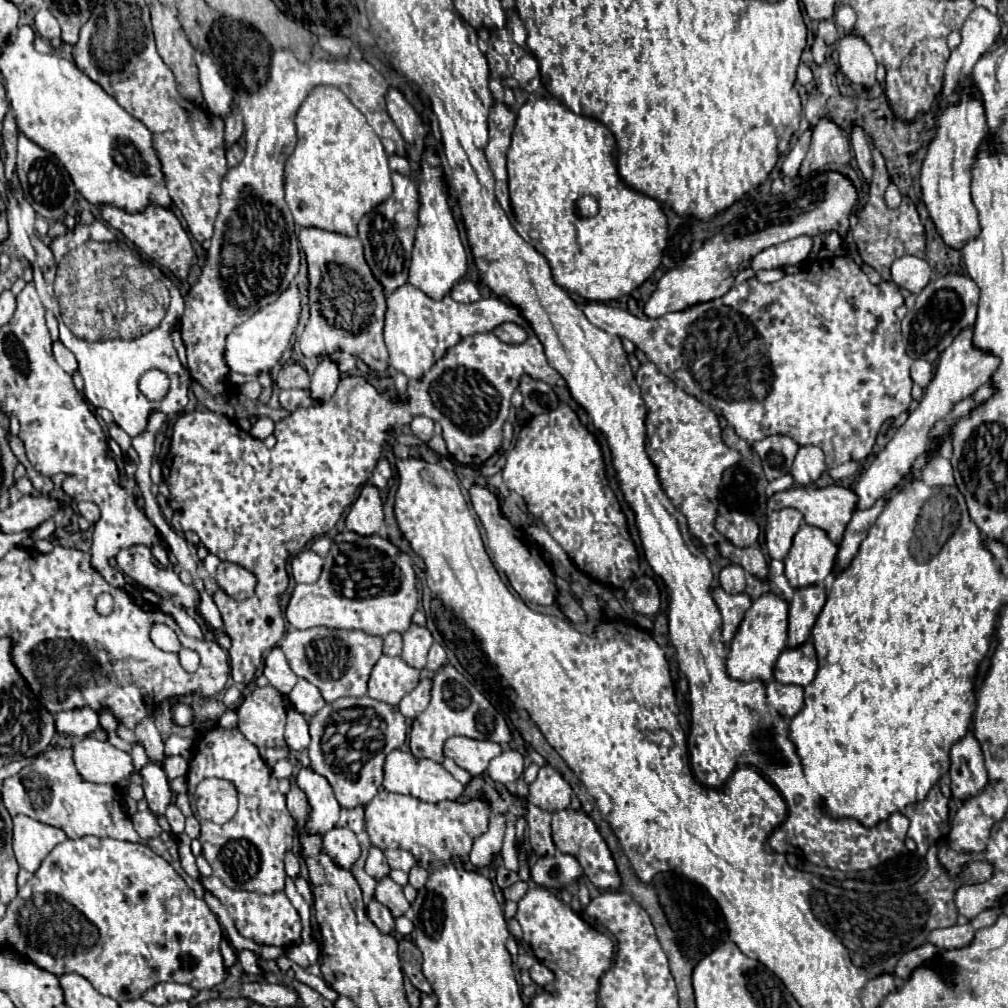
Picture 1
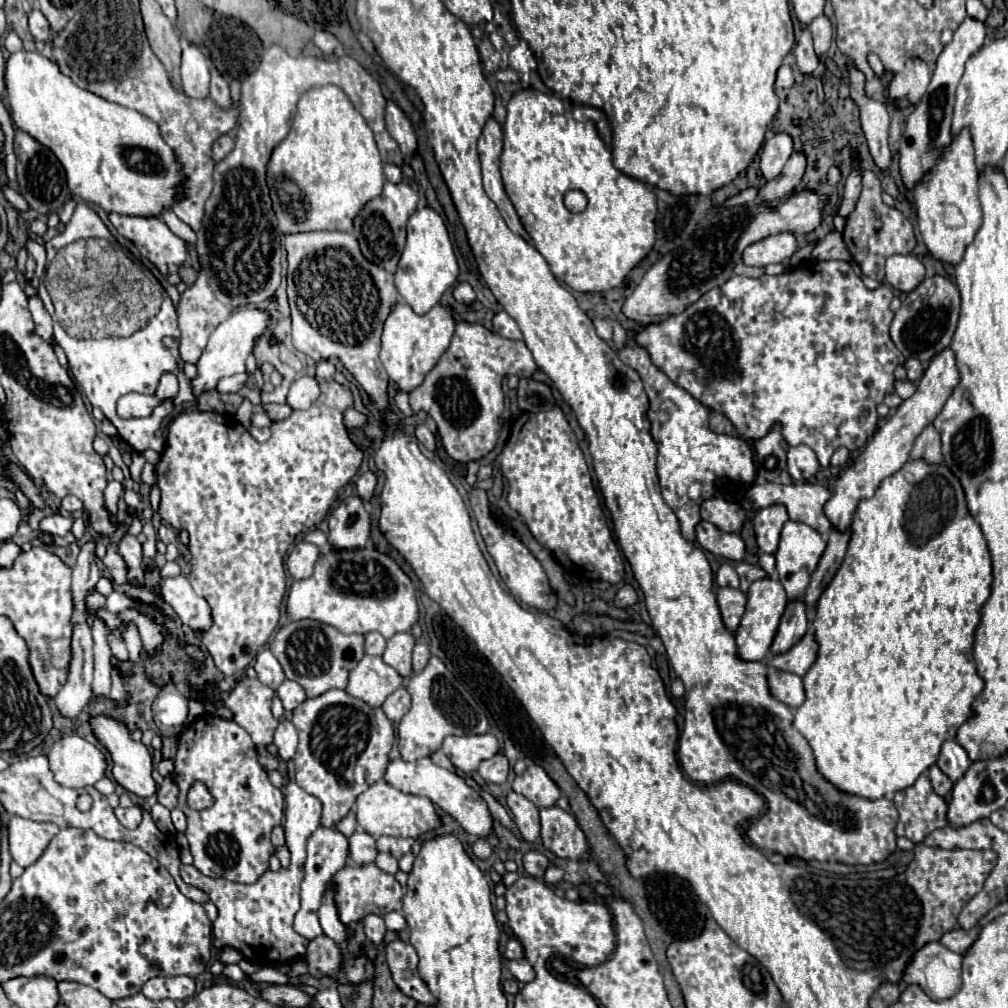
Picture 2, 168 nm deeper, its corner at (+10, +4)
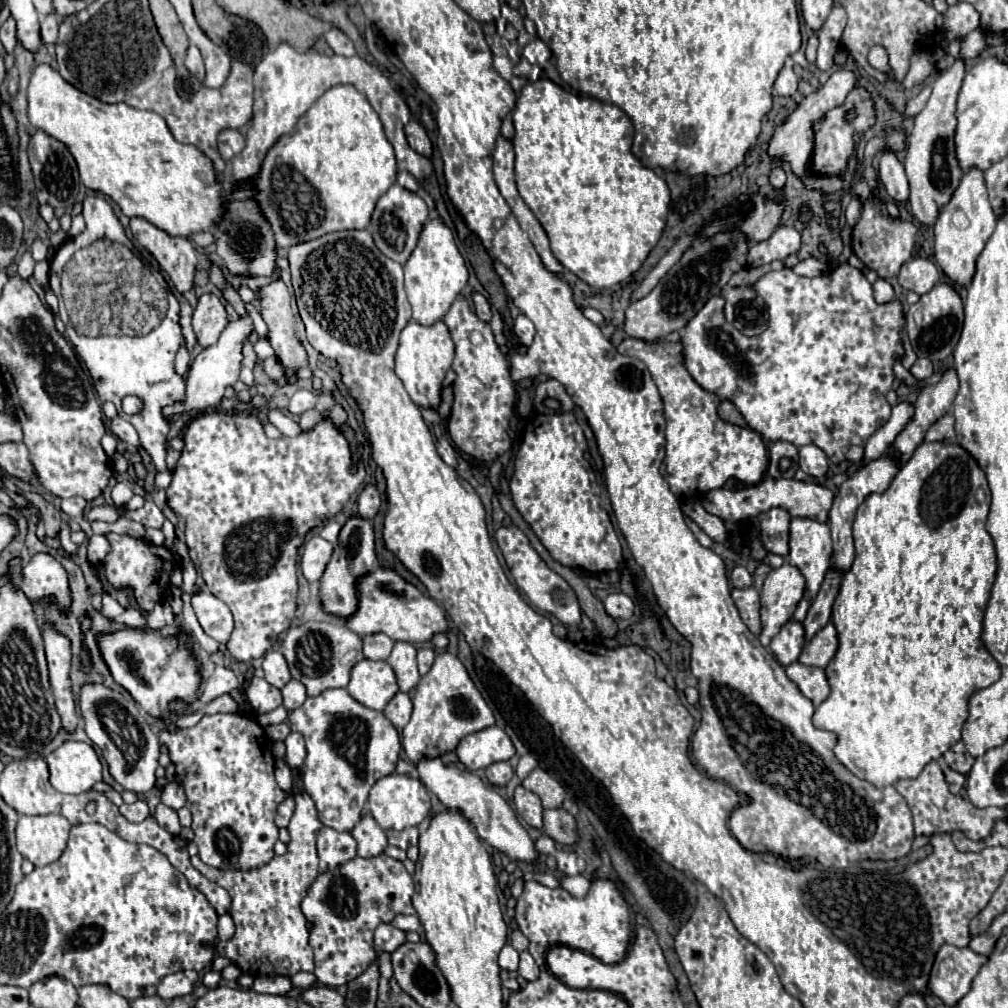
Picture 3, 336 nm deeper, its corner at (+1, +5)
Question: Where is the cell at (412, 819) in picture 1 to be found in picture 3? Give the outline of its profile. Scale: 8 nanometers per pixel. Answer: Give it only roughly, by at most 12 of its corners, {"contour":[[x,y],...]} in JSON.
{"contour":[[401,773],[369,793],[383,829],[419,825],[431,811],[425,785]]}

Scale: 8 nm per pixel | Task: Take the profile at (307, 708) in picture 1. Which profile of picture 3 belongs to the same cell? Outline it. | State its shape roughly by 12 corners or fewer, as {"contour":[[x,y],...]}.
{"contour":[[291,679],[283,689],[283,707],[291,713],[307,699],[305,685]]}

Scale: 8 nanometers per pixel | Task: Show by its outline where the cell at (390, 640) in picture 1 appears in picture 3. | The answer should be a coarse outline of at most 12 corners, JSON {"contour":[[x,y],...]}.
{"contour":[[385,633],[363,637],[367,659],[387,659],[393,641]]}

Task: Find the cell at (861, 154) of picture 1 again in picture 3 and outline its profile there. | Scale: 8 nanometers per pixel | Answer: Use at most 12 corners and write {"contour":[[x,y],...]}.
{"contour":[[853,197],[845,217],[847,225],[853,227],[859,221],[861,205]]}

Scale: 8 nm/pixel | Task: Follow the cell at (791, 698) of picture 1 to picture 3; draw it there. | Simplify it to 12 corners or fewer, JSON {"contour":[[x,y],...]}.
{"contour":[[795,661],[785,667],[801,693],[821,705],[829,681],[821,667]]}

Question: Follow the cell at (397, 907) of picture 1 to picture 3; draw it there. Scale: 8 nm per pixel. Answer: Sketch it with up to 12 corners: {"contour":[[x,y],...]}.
{"contour":[[381,853],[319,873],[301,909],[315,977],[357,979],[373,931],[415,913],[413,879]]}

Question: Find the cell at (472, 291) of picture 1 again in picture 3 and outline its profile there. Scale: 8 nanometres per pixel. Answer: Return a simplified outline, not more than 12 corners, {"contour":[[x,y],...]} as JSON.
{"contour":[[473,293],[475,313],[481,321],[491,321],[489,301]]}

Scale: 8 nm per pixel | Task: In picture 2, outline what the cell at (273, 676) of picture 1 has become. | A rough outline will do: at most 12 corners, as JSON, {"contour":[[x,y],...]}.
{"contour":[[268,648],[258,652],[258,680],[272,690],[286,680]]}

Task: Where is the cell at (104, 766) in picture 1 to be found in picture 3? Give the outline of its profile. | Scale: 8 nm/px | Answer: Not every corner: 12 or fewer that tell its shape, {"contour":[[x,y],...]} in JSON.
{"contour":[[65,741],[45,757],[49,781],[79,795],[101,781],[87,743]]}

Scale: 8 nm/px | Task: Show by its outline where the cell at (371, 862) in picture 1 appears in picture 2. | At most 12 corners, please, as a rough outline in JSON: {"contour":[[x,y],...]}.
{"contour":[[356,830],[350,838],[354,866],[376,860],[376,840]]}

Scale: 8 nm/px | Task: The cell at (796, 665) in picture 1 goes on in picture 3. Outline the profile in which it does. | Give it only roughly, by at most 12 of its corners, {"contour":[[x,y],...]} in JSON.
{"contour":[[827,623],[799,657],[803,665],[827,667],[839,647],[837,629]]}

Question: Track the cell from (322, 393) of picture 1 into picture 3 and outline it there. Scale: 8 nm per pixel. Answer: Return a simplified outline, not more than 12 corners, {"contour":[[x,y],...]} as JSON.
{"contour":[[299,389],[291,397],[287,409],[301,415],[315,409],[317,393]]}

